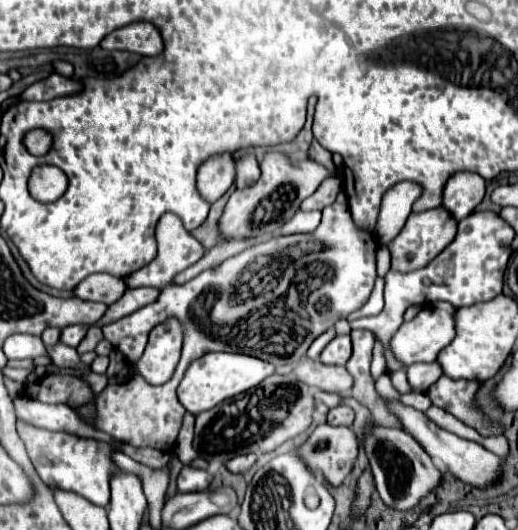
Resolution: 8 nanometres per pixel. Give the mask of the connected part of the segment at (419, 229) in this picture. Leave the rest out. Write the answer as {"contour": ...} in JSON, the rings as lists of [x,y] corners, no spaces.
{"contour":[[[443,207],[411,213],[397,239],[393,239],[393,243],[387,245],[391,251],[391,269],[409,273],[425,267],[431,259],[435,259],[435,255],[439,255],[447,247],[447,243],[453,241],[455,233],[457,233],[457,221],[449,213],[445,213]]]}

